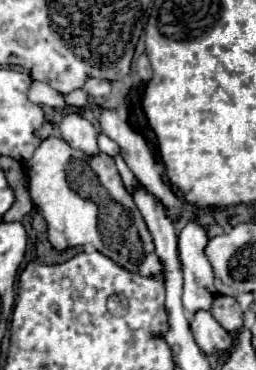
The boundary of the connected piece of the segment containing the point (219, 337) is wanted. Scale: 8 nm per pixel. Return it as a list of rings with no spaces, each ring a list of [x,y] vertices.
[[[197,312],[191,320],[191,332],[197,340],[197,346],[205,354],[217,354],[225,352],[233,346],[233,336],[227,332],[211,312]]]

